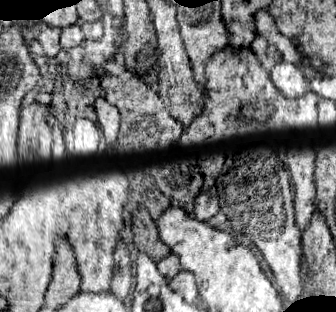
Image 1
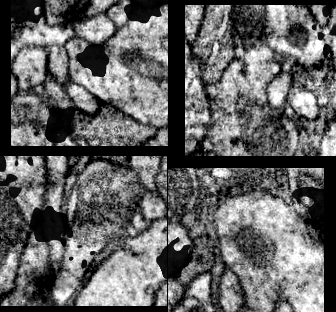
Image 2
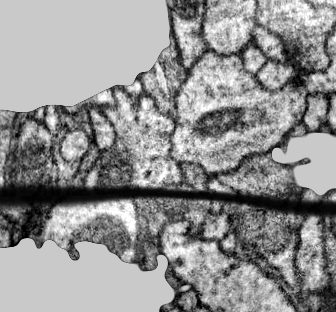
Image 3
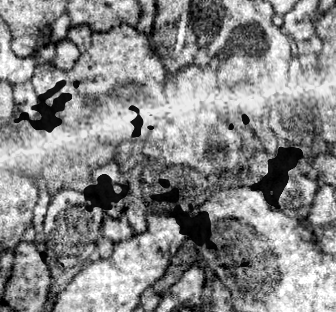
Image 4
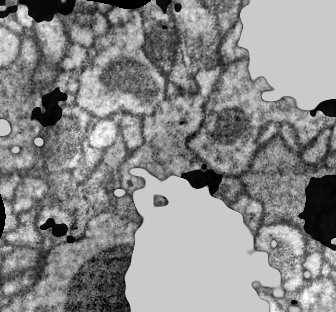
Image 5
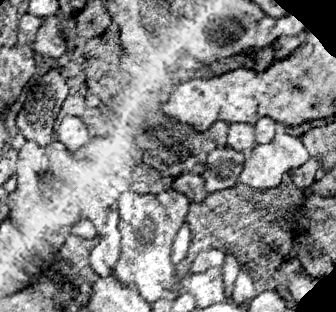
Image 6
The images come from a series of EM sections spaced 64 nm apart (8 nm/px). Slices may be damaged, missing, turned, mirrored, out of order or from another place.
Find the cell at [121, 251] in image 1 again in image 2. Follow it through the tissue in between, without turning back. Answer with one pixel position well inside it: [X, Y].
[229, 298]

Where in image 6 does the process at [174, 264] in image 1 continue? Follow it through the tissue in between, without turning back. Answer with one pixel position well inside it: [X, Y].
[264, 57]

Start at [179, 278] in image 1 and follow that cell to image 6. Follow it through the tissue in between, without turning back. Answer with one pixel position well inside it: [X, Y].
[283, 48]

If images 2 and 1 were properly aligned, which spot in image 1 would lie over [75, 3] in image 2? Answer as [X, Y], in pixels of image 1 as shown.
[308, 51]

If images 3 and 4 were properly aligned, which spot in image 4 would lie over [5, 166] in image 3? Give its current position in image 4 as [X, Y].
[322, 117]

